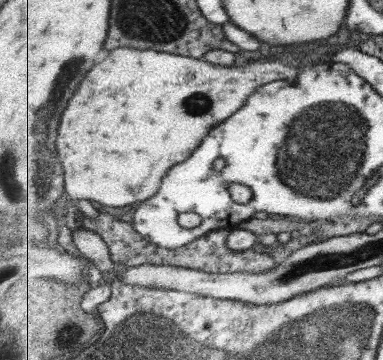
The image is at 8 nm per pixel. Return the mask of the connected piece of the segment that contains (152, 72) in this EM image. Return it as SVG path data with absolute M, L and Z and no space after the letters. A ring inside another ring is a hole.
M117 48L89 72L89 78L77 90L73 102L69 102L57 138L57 152L65 166L65 199L70 203L59 210L59 228L62 233L71 233L83 226L84 215L77 208L77 200L89 200L115 208L123 208L135 202L142 203L153 198L161 180L175 164L185 162L200 148L204 138L220 122L232 117L261 86L268 82L286 79L289 84L297 82L301 69L318 65L315 58L306 65L293 66L281 61L254 61L244 66L218 65L185 55ZM175 88L183 88L175 96Z

